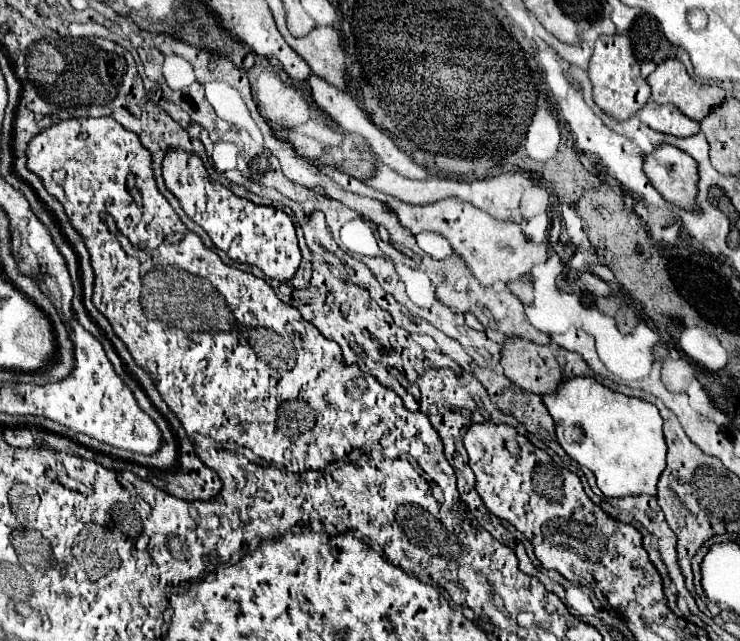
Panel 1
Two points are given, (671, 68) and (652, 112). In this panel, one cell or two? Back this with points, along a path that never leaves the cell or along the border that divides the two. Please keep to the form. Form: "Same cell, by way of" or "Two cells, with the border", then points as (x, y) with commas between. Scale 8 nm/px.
Two cells, with the border (651, 100), (658, 103), (658, 105), (673, 105), (674, 107), (677, 107), (684, 115), (686, 115), (686, 117), (689, 117), (690, 119), (699, 122)

